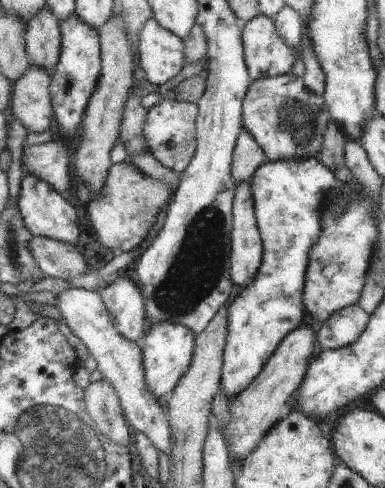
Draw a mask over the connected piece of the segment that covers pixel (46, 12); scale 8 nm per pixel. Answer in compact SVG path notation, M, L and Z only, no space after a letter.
M46 6L34 20L28 23L28 26L26 36L32 65L36 64L53 73L61 62L64 47L61 21Z

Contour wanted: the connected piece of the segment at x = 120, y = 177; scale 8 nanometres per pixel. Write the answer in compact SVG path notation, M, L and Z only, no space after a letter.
M130 161L115 164L110 170L109 183L106 188L100 192L100 196L93 200L85 207L86 212L91 217L91 222L100 237L104 246L112 250L113 253L132 252L139 248L140 244L146 240L146 236L154 230L154 226L158 222L158 214L165 210L168 212L170 206L174 202L172 196L176 198L177 189L172 188L172 185L160 180L156 180L147 174L144 174L138 166Z

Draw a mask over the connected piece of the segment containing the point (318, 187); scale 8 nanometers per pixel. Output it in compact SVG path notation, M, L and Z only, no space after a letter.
M315 157L296 158L296 160L268 160L261 164L249 180L256 202L257 226L261 232L264 252L262 266L257 279L248 288L241 288L234 297L234 304L229 304L229 334L224 354L224 369L221 371L222 394L226 400L236 400L238 395L254 382L262 372L266 361L274 354L278 345L294 328L304 320L304 283L308 266L308 252L320 236L320 210L326 194L340 186L333 171L328 170Z

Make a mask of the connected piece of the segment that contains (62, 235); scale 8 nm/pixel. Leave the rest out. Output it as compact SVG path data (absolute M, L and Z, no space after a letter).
M24 174L18 204L24 214L28 228L36 237L51 237L70 244L78 244L82 230L80 230L80 209L71 203L58 189L34 174Z

